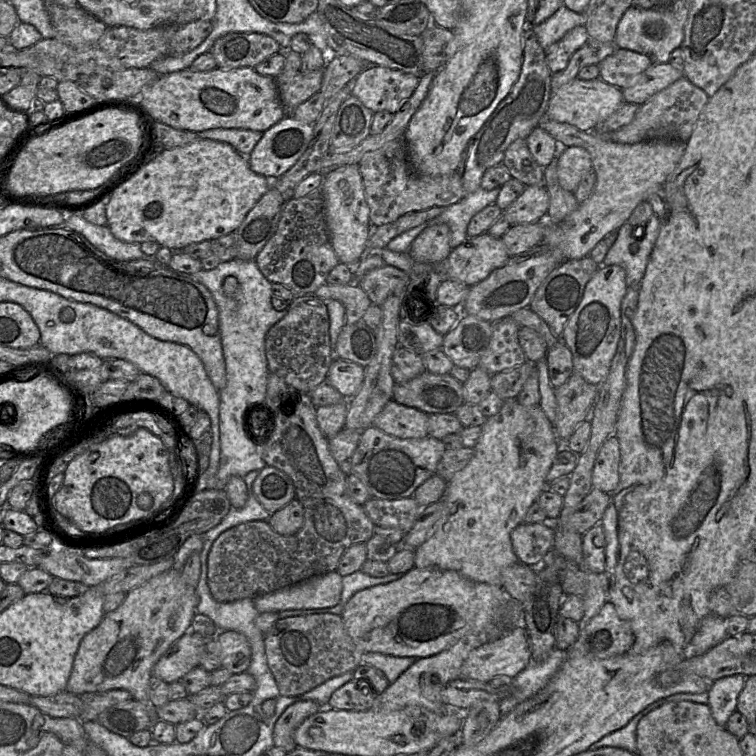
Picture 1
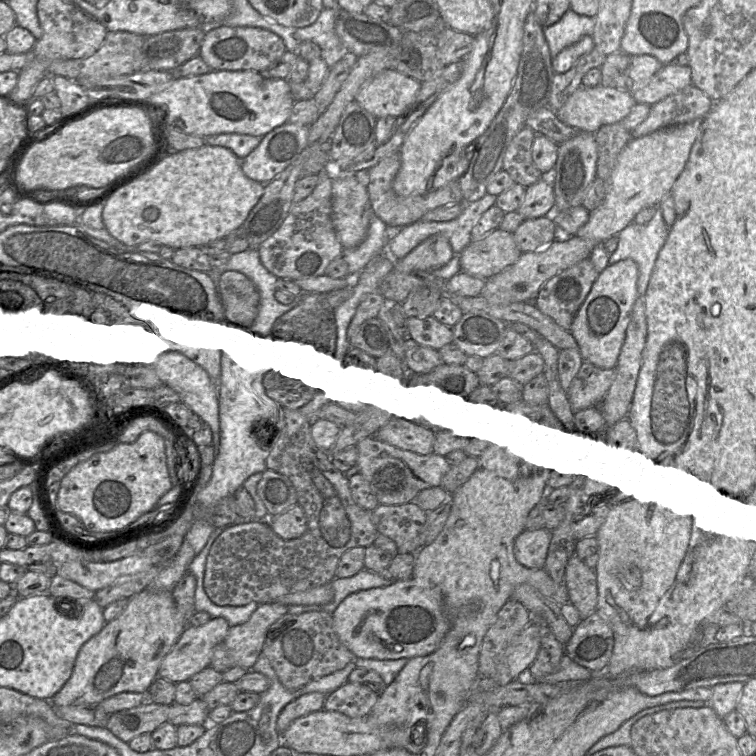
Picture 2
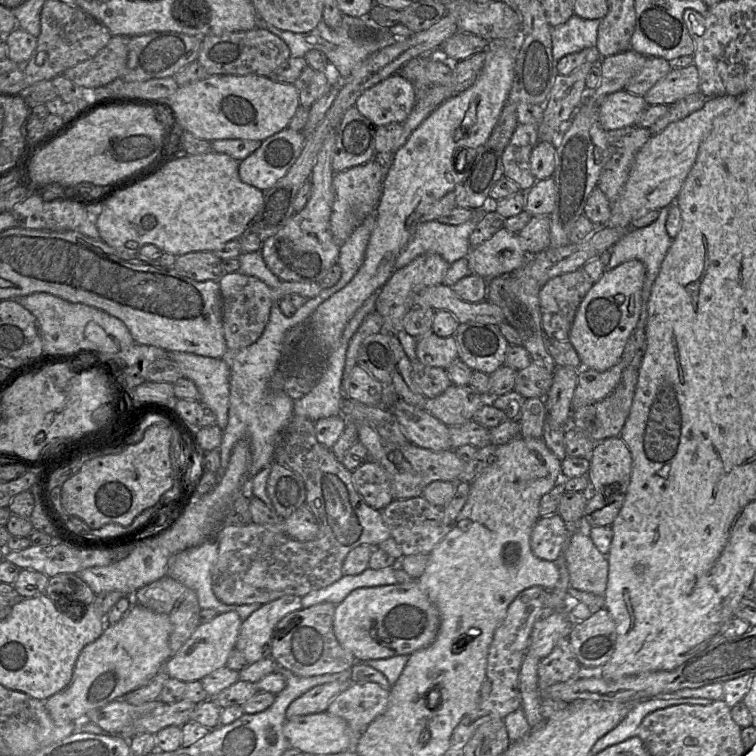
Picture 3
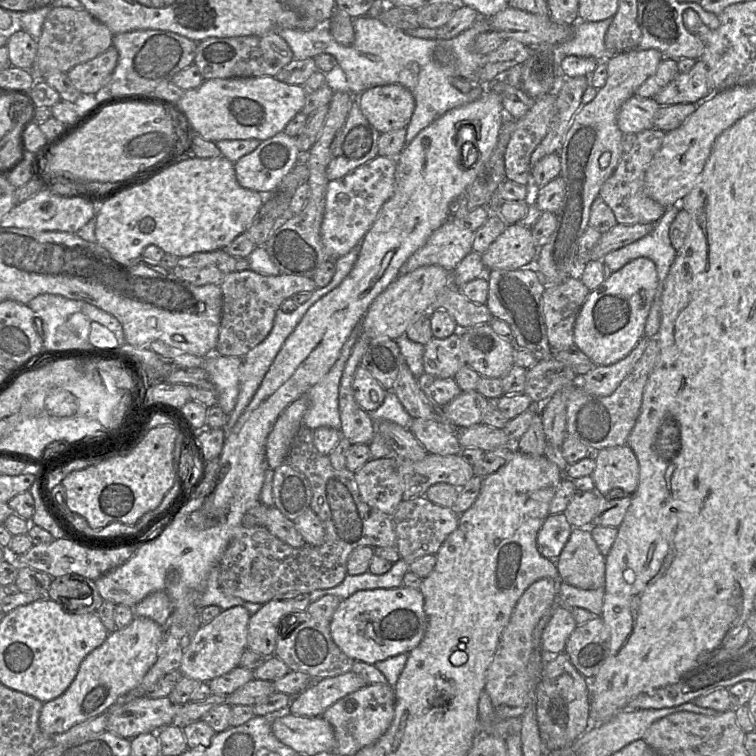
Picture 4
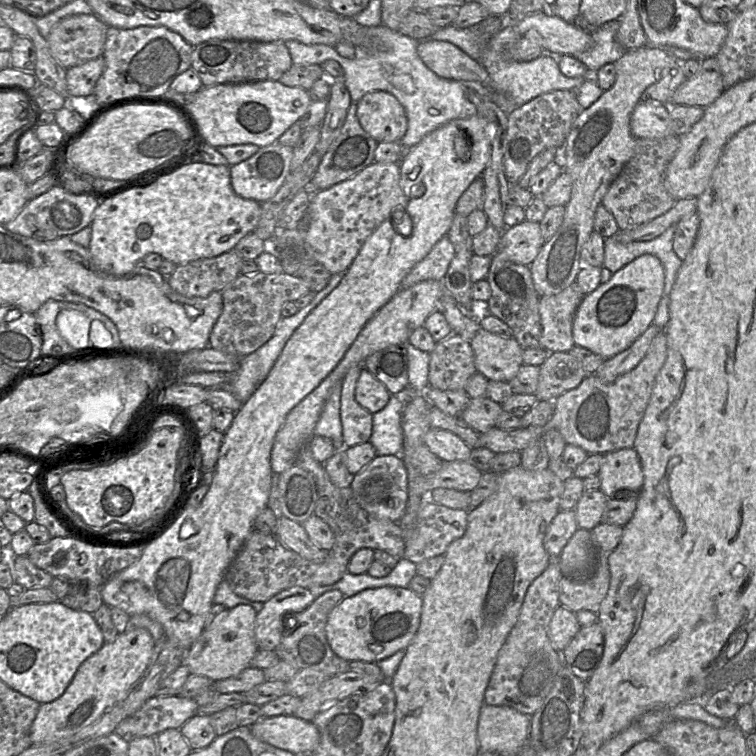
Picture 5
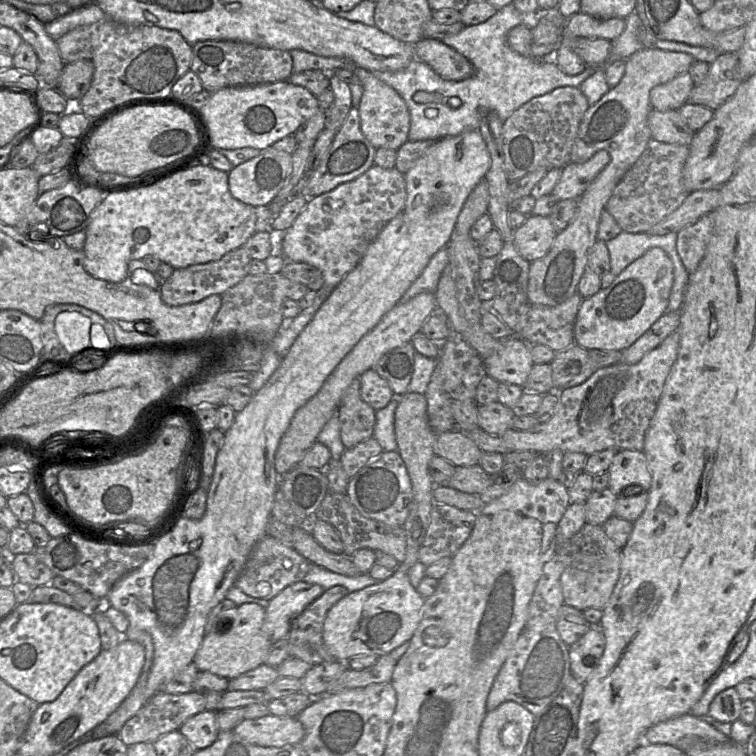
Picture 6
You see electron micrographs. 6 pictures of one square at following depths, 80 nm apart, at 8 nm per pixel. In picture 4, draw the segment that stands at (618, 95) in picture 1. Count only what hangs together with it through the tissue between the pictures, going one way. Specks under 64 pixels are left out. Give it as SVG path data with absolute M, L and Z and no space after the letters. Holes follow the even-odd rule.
M634 95L621 106L617 115L617 125L624 134L654 128L654 116L659 107L653 98Z

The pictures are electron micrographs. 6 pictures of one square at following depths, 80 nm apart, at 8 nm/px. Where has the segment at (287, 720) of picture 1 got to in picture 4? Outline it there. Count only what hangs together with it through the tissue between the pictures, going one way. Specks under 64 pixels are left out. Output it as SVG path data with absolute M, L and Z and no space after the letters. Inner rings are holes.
M352 670L334 677L316 679L316 681L311 681L311 685L309 685L300 694L292 697L288 711L291 714L300 717L319 717L322 716L323 713L338 700L359 690L360 688L365 687L366 685L367 682Z

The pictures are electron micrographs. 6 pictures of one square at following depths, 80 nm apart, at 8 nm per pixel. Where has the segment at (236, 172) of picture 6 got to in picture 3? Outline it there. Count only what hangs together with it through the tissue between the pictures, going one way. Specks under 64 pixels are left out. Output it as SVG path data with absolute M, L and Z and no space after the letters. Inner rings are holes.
M288 127L262 141L260 147L238 164L238 174L242 182L261 191L271 188L294 164L304 145L304 135Z

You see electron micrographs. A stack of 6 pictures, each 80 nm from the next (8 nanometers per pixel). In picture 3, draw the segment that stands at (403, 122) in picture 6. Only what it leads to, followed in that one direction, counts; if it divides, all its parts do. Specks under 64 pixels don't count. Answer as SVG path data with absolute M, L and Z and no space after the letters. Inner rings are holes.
M395 73L367 89L356 100L359 112L375 126L403 123L416 104L416 89Z

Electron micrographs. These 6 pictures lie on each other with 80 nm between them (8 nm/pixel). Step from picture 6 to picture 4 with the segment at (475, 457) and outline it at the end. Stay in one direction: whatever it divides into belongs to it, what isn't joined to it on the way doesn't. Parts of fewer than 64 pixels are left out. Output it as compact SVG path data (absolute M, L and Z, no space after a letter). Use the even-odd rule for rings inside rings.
M412 418L408 428L428 453L437 455L459 454L462 447L456 429L432 420Z

